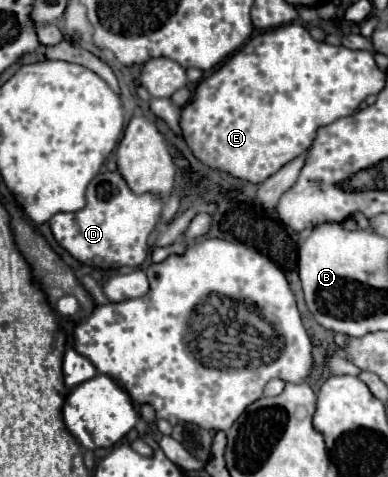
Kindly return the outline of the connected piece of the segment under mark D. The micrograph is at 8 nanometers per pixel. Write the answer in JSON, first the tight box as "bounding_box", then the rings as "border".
{"bounding_box":[50,171,164,269],"border":[[[102,171],[88,185],[86,207],[80,211],[74,211],[74,213],[56,213],[50,219],[50,229],[52,229],[58,245],[62,245],[74,259],[78,259],[84,265],[90,265],[96,269],[118,269],[122,265],[140,267],[150,253],[148,237],[160,223],[162,209],[164,209],[164,201],[160,195],[156,195],[156,193],[136,195],[118,171]]]}

